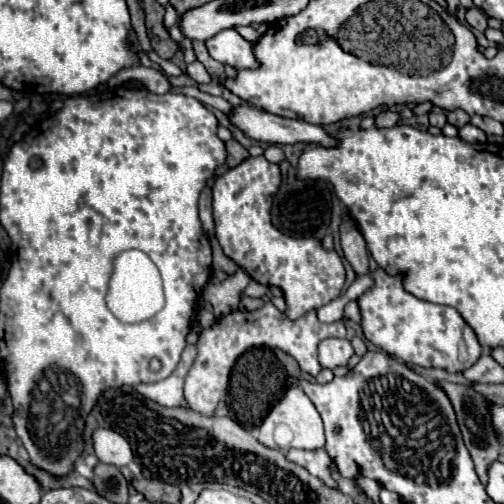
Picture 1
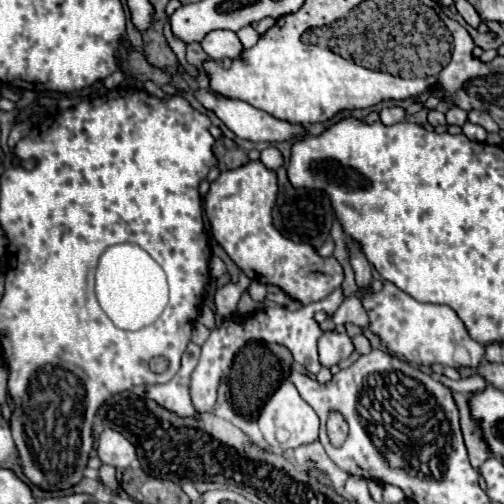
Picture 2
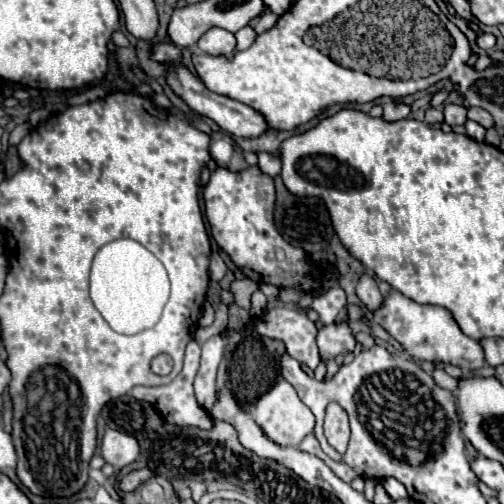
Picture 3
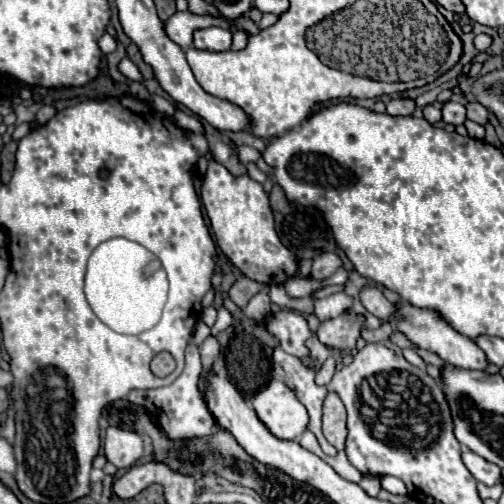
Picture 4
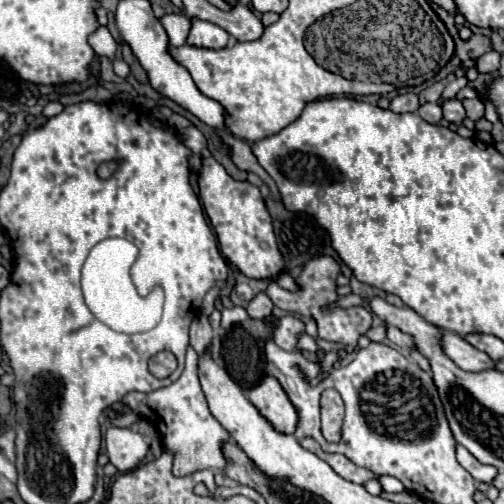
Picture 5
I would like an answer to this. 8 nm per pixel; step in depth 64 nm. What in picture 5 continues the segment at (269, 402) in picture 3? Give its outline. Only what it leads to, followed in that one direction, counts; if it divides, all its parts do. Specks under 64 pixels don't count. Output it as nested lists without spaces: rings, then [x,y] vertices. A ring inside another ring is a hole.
[[[266,376],[260,384],[252,386],[248,390],[248,400],[278,432],[294,434],[298,414],[276,378]]]

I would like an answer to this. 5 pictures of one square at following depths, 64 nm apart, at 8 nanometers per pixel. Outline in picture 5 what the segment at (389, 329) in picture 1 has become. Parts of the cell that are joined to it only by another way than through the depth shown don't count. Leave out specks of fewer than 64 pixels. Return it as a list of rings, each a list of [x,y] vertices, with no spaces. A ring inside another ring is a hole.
[[[454,332],[452,334],[444,334],[442,348],[448,354],[448,358],[454,364],[458,364],[462,370],[482,372],[482,370],[494,368],[494,360],[486,352],[480,352],[478,348],[470,346],[462,336],[458,336]]]

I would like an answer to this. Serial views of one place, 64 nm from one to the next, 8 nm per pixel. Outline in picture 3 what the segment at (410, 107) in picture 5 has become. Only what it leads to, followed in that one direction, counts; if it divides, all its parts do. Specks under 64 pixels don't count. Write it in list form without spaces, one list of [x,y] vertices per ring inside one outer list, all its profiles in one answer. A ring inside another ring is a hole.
[[[388,102],[388,104],[384,104],[384,118],[390,120],[390,122],[408,118],[408,114],[410,114],[410,106],[408,104],[402,104],[402,102]]]

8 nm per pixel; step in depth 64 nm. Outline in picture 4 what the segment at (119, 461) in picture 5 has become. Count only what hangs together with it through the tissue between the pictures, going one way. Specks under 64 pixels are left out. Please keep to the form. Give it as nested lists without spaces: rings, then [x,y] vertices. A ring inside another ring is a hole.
[[[108,428],[104,440],[104,454],[116,468],[130,468],[144,454],[142,438],[136,432],[122,428]]]

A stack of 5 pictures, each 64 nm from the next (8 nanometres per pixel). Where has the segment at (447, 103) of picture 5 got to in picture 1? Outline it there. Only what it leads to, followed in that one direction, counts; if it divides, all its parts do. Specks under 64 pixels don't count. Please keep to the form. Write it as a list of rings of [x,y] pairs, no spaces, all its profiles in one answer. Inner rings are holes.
[[[450,110],[450,112],[446,112],[446,116],[448,116],[448,122],[454,124],[456,128],[462,128],[464,124],[470,122],[470,116],[464,110]]]

